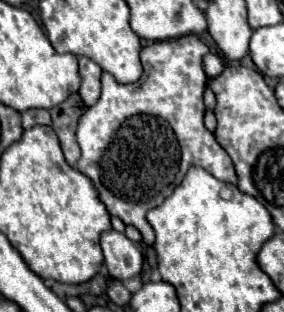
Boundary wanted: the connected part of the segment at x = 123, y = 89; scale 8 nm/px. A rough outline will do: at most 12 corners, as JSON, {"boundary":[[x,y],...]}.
{"boundary":[[208,46],[142,48],[144,74],[76,130],[110,216],[154,244],[146,212],[190,166],[236,186],[204,126]]}

